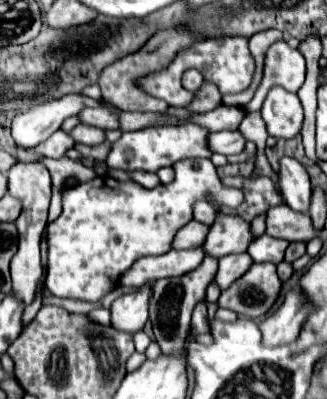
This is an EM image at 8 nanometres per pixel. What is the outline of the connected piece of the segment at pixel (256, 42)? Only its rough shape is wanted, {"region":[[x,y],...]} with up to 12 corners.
{"region":[[278,29],[258,32],[249,38],[255,60],[253,78],[263,70],[263,52],[283,34]]}

